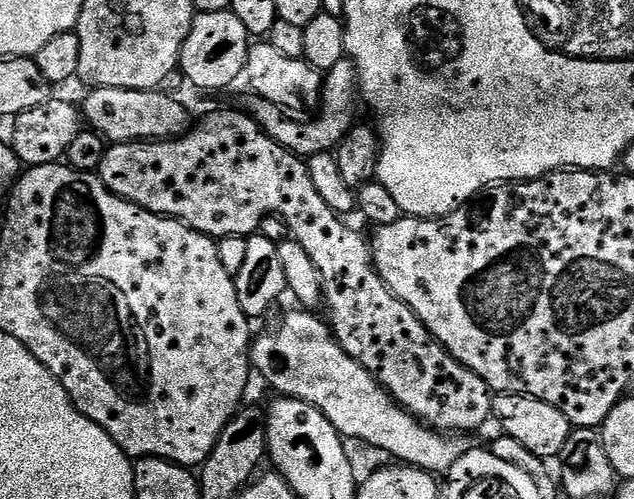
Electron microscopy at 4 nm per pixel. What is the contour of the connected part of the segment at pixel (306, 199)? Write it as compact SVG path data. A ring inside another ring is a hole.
M245 111L242 112L214 112L211 116L204 117L199 124L197 121L186 135L176 136L173 140L130 140L126 144L111 143L109 147L107 147L96 175L99 176L104 182L104 186L112 194L116 194L120 198L124 198L144 210L154 212L158 216L169 216L175 220L180 220L190 228L204 233L205 236L213 236L215 238L221 238L223 236L245 236L249 238L261 229L258 227L261 226L262 219L264 219L265 216L274 216L279 212L279 214L290 223L290 228L294 231L291 232L293 239L297 240L300 246L304 246L308 258L312 258L316 270L322 273L324 308L330 311L330 316L328 315L330 331L334 339L338 341L339 346L341 346L357 364L364 366L364 370L371 372L371 374L378 379L378 383L381 384L402 407L410 409L419 420L433 426L437 431L443 434L466 434L462 432L474 432L477 428L484 427L486 419L488 421L491 419L494 410L494 396L488 385L484 382L484 378L480 378L472 370L468 370L468 366L464 366L460 363L460 361L429 332L424 326L424 322L420 322L420 318L416 318L416 314L413 310L404 302L400 302L400 298L396 298L392 294L392 290L388 290L388 286L380 278L380 274L374 268L374 259L370 253L369 239L367 239L365 235L362 237L356 229L349 228L349 226L342 221L345 219L343 219L339 213L334 212L332 206L328 206L328 202L324 202L324 198L320 198L320 193L317 192L315 184L312 183L312 174L308 174L306 160L301 156L297 156L296 153L290 152L284 146L280 146L254 121L253 116L247 114Z

